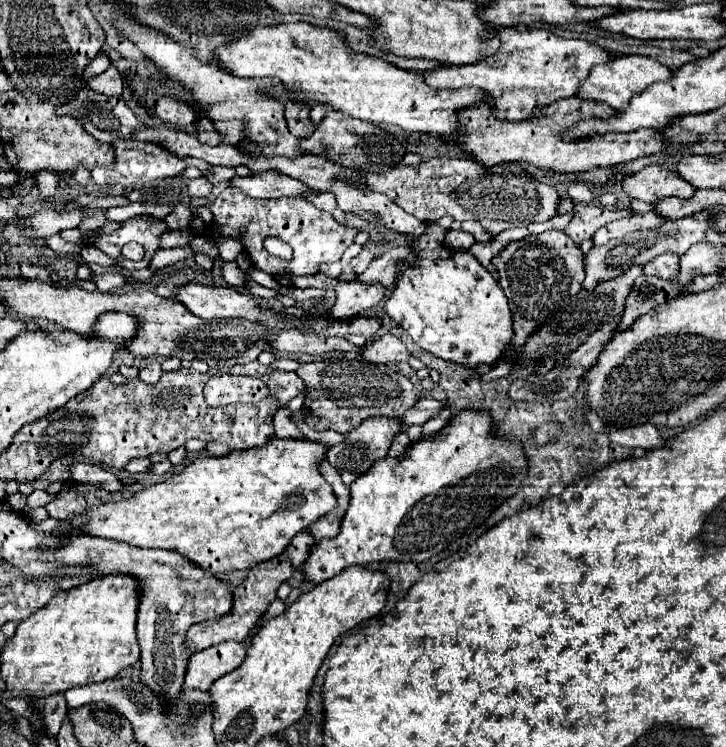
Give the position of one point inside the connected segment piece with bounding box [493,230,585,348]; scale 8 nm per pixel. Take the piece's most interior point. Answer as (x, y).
(537, 277)

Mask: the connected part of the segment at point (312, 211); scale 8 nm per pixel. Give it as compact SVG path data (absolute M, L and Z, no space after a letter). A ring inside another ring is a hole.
M225 188L215 202L209 206L213 212L213 232L211 236L242 236L245 252L249 254L251 262L271 276L281 274L315 274L319 264L323 262L337 262L341 260L343 252L351 246L357 230L337 222L329 212L317 210L313 204L301 198L269 198L269 200L255 200L237 192L237 188ZM267 236L277 236L293 248L291 262L271 256L263 240Z

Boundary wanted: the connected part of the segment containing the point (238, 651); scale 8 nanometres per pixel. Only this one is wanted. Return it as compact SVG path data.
M221 642L189 658L183 688L209 690L217 678L235 670L247 654L243 642Z

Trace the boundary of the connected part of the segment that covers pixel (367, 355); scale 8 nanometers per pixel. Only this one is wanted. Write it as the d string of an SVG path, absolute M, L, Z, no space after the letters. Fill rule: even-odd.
M383 334L377 342L365 344L363 358L367 362L407 362L411 358L411 352L405 348L401 340L395 336Z

